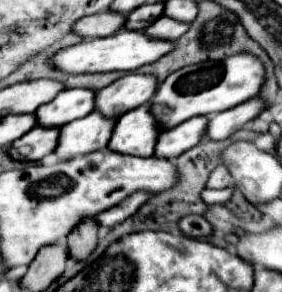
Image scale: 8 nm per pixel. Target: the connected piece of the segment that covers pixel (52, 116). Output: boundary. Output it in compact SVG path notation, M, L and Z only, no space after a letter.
M63 89L51 103L43 103L35 111L37 125L41 127L61 127L69 121L85 117L93 111L93 91L87 89Z

